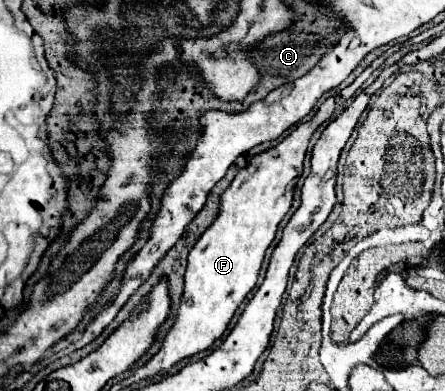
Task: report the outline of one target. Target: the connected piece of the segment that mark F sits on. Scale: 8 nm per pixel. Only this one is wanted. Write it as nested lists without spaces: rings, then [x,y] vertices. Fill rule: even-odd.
[[[340,95],[328,97],[310,121],[300,123],[276,147],[270,147],[268,151],[256,155],[248,167],[238,171],[230,187],[222,193],[220,213],[216,221],[202,233],[188,255],[186,287],[178,315],[162,343],[162,349],[180,351],[178,361],[188,355],[200,353],[200,349],[208,349],[216,339],[220,339],[236,309],[254,289],[266,249],[274,241],[280,221],[292,207],[294,189],[304,169],[308,143],[314,131],[332,117],[338,99]],[[254,163],[258,163],[258,169],[252,169]]]

